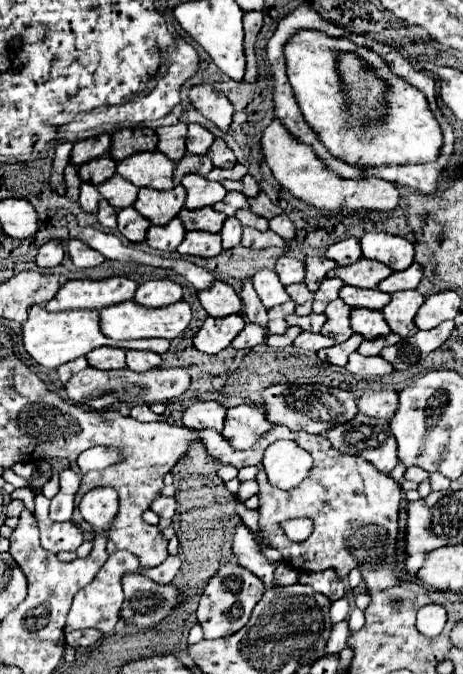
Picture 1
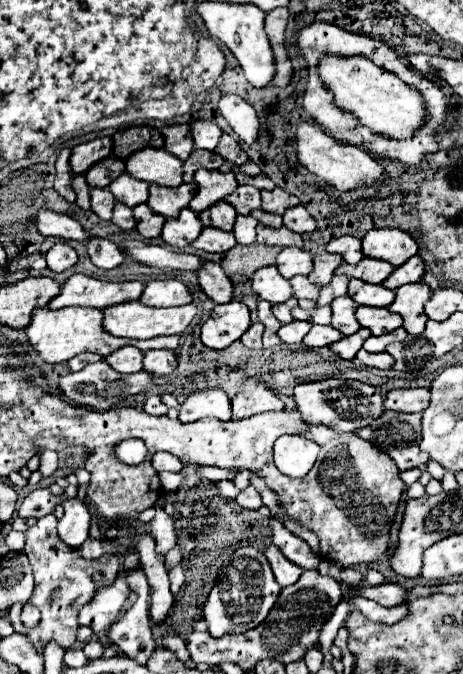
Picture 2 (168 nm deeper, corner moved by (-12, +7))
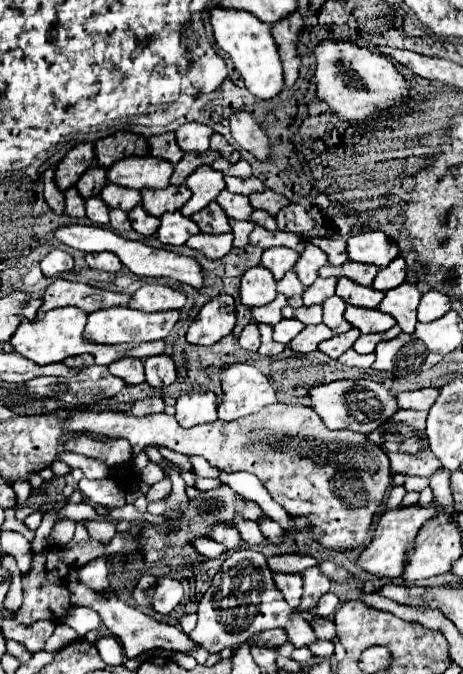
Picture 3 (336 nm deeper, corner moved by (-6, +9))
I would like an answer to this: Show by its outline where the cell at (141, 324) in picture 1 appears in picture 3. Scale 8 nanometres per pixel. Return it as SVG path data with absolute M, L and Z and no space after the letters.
M116 306L116 308L106 308L100 312L94 312L88 316L88 324L84 328L84 338L86 342L92 344L124 344L124 342L150 342L150 340L164 340L168 332L174 328L178 322L180 312L162 312L162 314L146 314L138 310L130 310L128 306Z

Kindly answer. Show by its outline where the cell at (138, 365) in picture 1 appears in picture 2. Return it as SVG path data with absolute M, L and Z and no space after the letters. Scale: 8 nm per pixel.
M148 350L144 352L144 370L166 376L176 370L176 354L172 350Z

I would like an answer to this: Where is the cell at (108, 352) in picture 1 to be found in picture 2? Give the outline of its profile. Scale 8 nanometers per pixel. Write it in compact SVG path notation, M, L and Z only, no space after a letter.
M122 346L116 352L112 352L110 356L104 358L116 372L124 372L124 374L132 374L132 372L140 372L142 370L142 352L134 346Z

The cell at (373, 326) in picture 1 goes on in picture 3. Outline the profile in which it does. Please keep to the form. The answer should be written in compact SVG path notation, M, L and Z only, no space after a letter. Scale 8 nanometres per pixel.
M348 306L344 312L344 318L358 328L362 334L372 334L372 332L386 332L396 324L396 320L380 310L370 310L370 308L354 308Z

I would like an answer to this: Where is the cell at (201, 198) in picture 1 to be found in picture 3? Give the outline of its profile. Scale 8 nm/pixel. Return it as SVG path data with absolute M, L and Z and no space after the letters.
M200 166L186 178L186 186L192 190L192 198L180 212L192 216L216 200L216 196L224 190L224 174L212 170L210 166Z

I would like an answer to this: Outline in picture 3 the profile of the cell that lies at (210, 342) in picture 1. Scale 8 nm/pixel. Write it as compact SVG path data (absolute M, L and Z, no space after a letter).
M222 294L202 306L202 310L198 312L198 316L194 318L194 322L186 332L186 340L190 344L212 346L220 338L230 334L234 324L236 324L234 298L228 294Z

